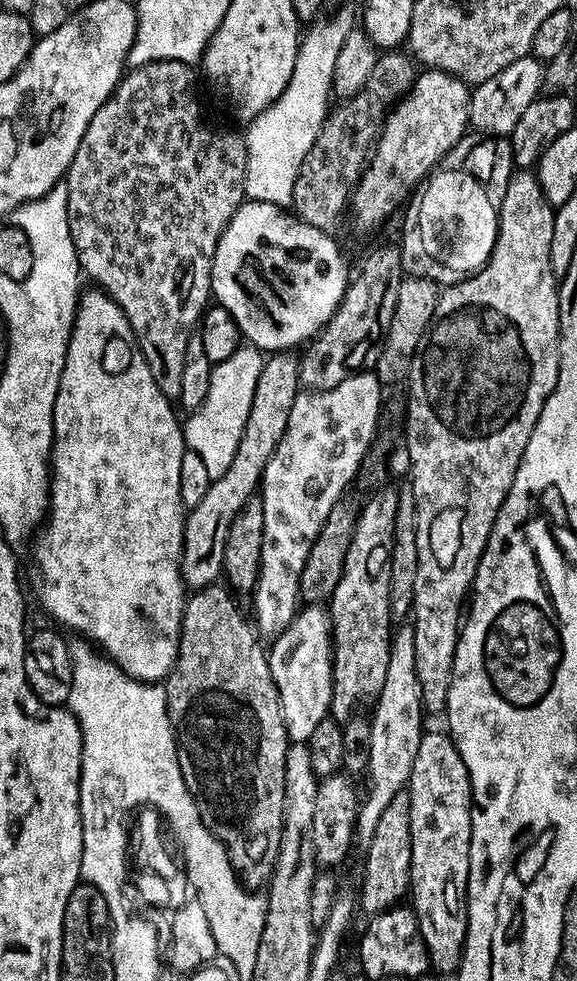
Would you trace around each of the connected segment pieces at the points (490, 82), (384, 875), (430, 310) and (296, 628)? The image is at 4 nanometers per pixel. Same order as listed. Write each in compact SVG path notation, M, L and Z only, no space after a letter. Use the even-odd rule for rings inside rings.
M529 54L518 58L518 62L510 62L494 78L486 78L486 82L475 85L468 97L468 123L473 129L477 128L480 134L498 136L501 138L511 137L514 126L518 126L518 118L530 102L541 95L546 84L546 68L535 56Z
M407 791L394 794L394 798L383 811L382 818L378 818L378 830L374 830L366 848L368 857L364 860L364 881L360 884L360 890L358 889L358 904L368 914L385 912L410 888L410 798Z
M409 275L398 286L398 302L394 302L394 318L390 318L390 330L386 330L386 338L382 342L382 350L378 354L378 362L374 369L381 385L402 385L409 379L411 363L414 362L415 351L423 335L428 332L428 327L434 320L434 310L438 310L441 285L427 280L424 276Z
M304 606L267 649L270 674L280 695L280 709L291 743L307 743L332 707L332 622L320 606Z

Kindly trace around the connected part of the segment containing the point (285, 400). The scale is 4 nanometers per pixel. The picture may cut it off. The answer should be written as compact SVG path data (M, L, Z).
M291 351L269 355L261 364L261 373L254 388L249 418L242 430L237 453L229 469L221 477L213 479L205 497L184 516L184 551L180 557L180 575L189 589L206 588L219 581L224 570L224 547L230 522L246 506L250 497L257 495L261 487L266 462L274 454L286 422L290 422L290 408L296 395L302 390L300 361Z

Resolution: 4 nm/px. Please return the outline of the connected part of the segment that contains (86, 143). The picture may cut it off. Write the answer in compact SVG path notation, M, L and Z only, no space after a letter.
M152 60L149 64L143 64L137 68L125 71L119 84L112 91L111 96L94 118L90 118L90 126L86 126L86 134L82 134L82 142L74 154L74 158L68 167L66 183L68 197L66 198L66 210L68 211L68 225L70 226L70 238L74 242L74 250L78 254L81 273L92 279L103 291L111 296L114 302L126 314L130 326L134 330L136 340L140 344L142 354L150 366L150 374L154 378L154 386L162 390L167 400L179 401L182 390L182 369L186 359L186 342L197 331L201 316L188 316L188 300L196 296L196 284L200 284L200 292L212 296L212 259L216 253L216 247L220 236L224 233L224 227L230 222L230 218L240 209L246 197L244 194L244 175L246 174L246 162L248 161L248 145L245 137L236 132L227 132L224 128L211 128L204 121L200 113L200 100L196 97L196 76L189 65L181 60Z

